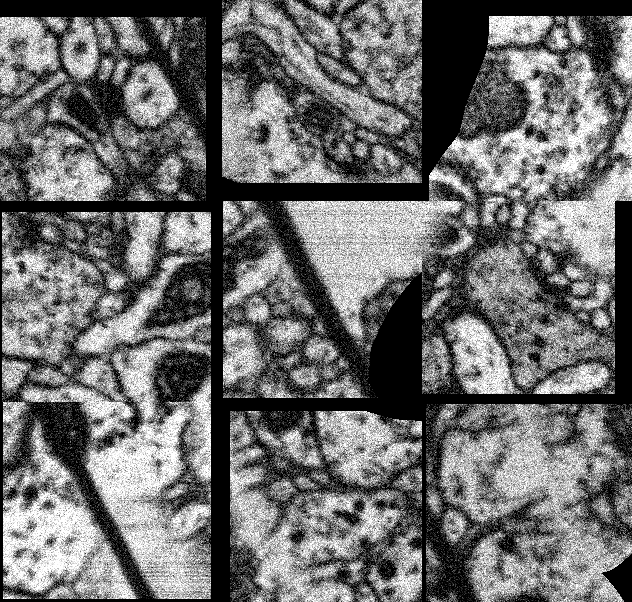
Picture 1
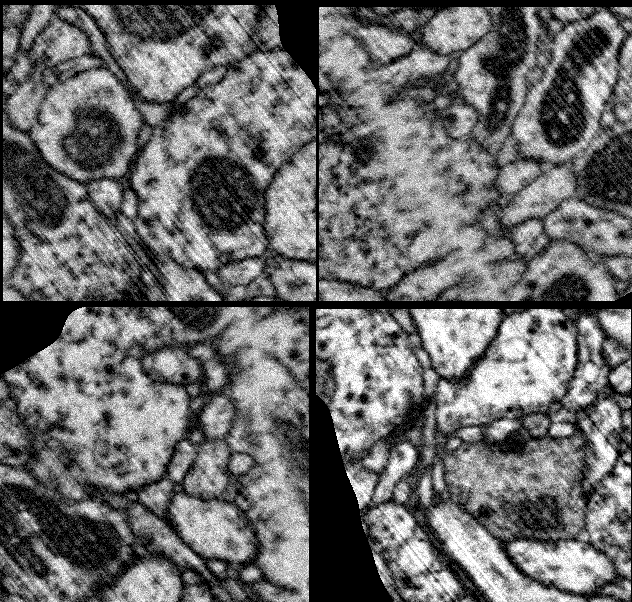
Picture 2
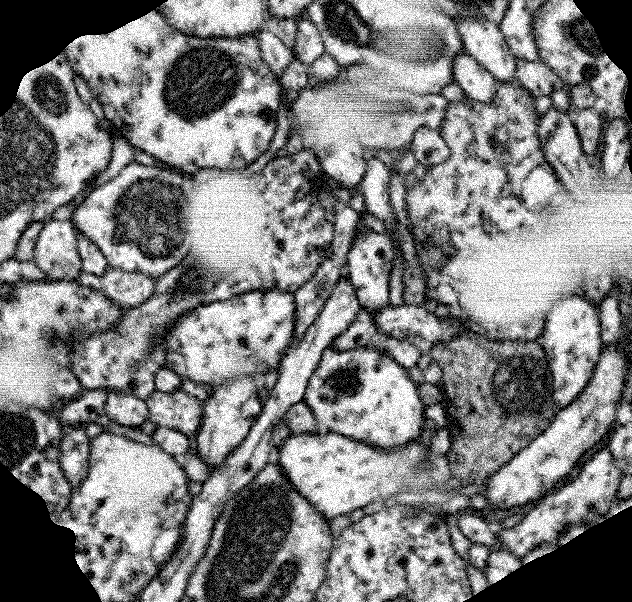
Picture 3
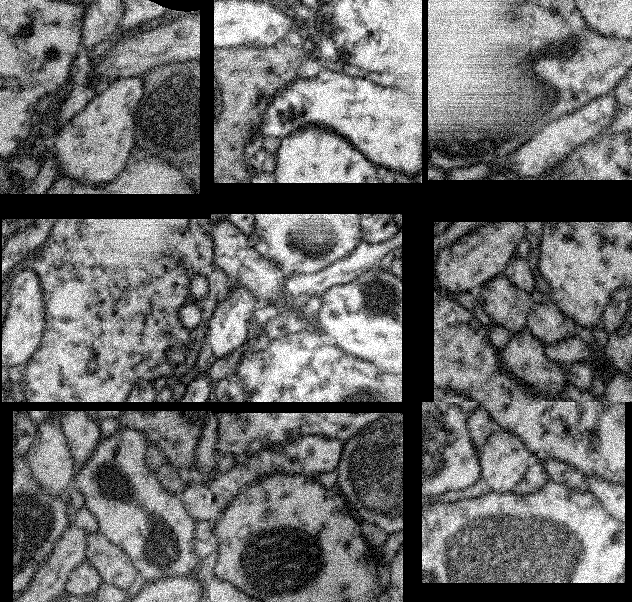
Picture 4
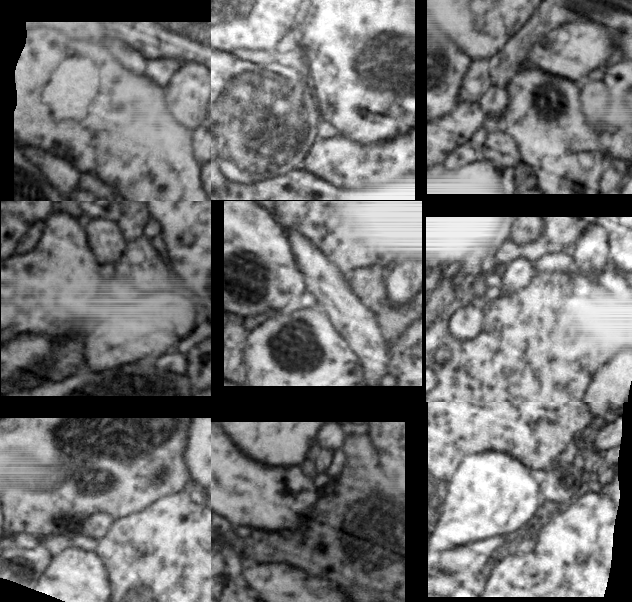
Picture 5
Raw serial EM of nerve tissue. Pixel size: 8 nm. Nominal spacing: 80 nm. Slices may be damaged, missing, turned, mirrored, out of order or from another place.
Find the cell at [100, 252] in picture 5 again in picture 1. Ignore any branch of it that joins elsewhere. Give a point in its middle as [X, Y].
[192, 517]

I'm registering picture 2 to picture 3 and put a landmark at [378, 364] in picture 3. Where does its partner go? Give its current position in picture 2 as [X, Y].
[568, 375]

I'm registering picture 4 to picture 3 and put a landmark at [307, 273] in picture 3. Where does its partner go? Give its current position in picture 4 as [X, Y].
[289, 343]

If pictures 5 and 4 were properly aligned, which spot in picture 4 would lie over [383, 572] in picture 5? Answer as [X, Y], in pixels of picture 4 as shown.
[157, 75]

